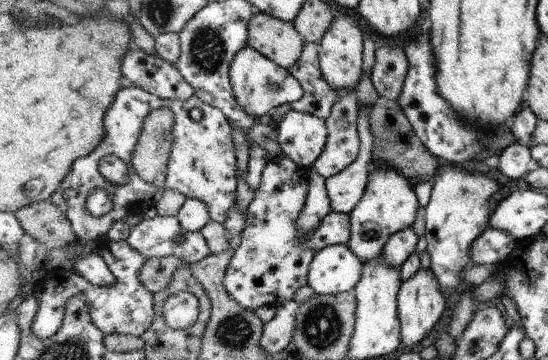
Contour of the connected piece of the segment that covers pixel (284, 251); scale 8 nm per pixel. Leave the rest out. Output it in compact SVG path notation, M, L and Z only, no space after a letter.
M289 157L270 158L267 166L263 169L259 186L254 190L253 200L246 208L247 222L246 228L237 243L237 248L230 258L224 274L224 287L227 294L239 306L250 311L256 311L262 306L272 306L278 308L283 303L293 301L293 294L309 283L309 270L313 264L314 256L329 245L347 245L350 242L351 228L350 215L331 211L318 224L315 232L305 242L301 243L296 234L296 224L299 222L302 208L306 204L307 178L301 178L295 161Z

